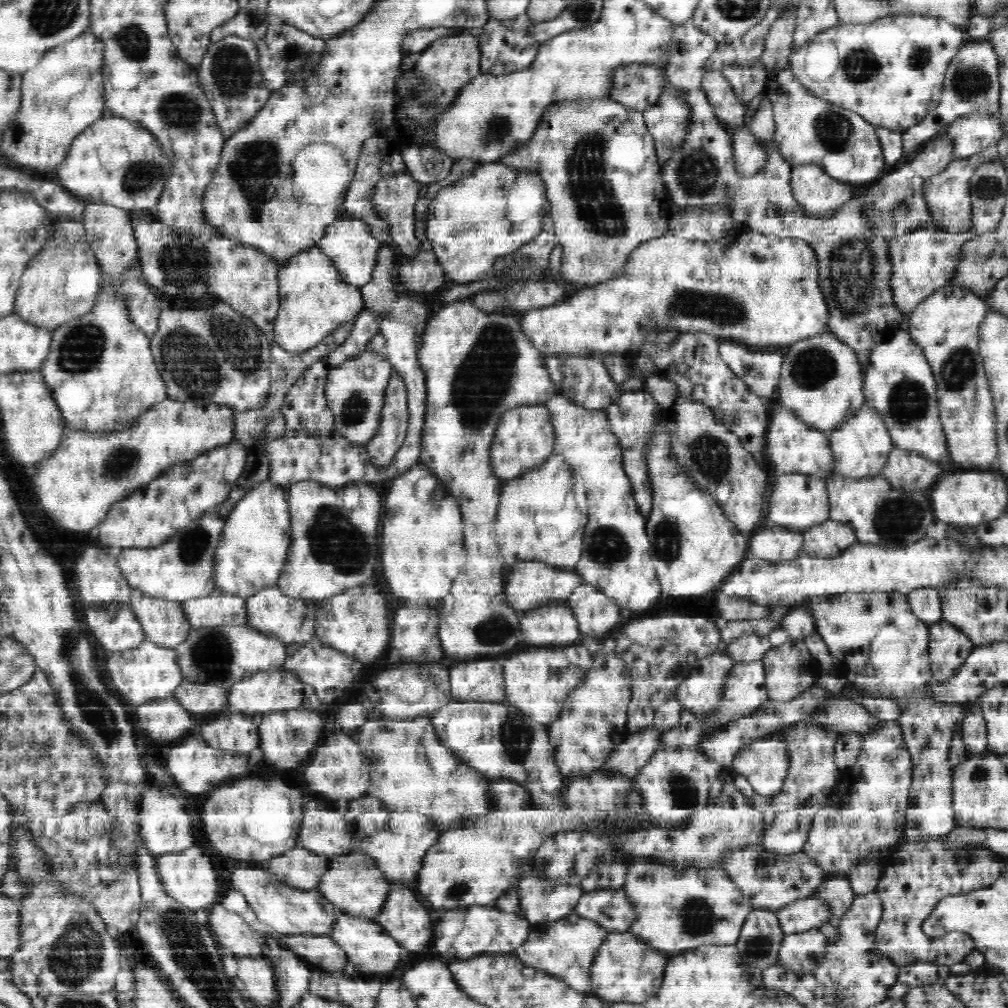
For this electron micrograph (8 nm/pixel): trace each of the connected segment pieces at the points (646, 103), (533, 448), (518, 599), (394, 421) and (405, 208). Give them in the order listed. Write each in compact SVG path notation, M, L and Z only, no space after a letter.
M637 61L618 67L611 74L609 99L643 113L662 100L666 77L660 65Z
M517 405L508 409L500 418L490 450L490 464L493 473L501 480L515 479L529 469L539 467L553 454L554 436L549 410L545 405Z
M517 561L505 579L504 598L506 604L524 614L532 609L549 605L550 602L565 603L572 590L581 582L581 578L574 570L558 569L540 561Z
M393 370L387 386L379 432L374 439L365 443L374 466L388 466L395 458L407 438L408 417L406 381Z
M401 172L400 174L392 175L390 178L382 178L378 182L378 188L374 192L374 205L378 209L378 215L387 221L388 226L391 227L390 234L392 234L394 244L398 246L402 256L414 256L419 250L421 240L415 236L416 220L415 214L416 202L420 198L420 188L422 183L417 181L408 172Z

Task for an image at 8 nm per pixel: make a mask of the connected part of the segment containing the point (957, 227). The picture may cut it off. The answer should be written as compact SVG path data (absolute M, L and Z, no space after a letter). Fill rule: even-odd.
M981 153L964 159L957 158L948 164L948 168L944 172L926 180L924 192L922 193L924 193L928 209L930 209L930 222L932 224L951 233L963 233L970 230L973 224L971 223L972 207L968 184L973 173L976 172L977 166L984 161L999 162L997 156L994 156L994 158L985 158Z

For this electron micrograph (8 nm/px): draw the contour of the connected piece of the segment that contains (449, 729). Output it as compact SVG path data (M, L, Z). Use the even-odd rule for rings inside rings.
M452 699L430 716L440 742L451 748L464 764L471 765L491 781L512 778L522 786L527 786L535 807L550 811L568 809L563 792L566 776L561 774L553 760L547 726L532 720L515 706L496 701Z

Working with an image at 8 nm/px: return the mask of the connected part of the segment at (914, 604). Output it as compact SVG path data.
M916 588L907 594L912 612L928 625L943 620L939 591L935 588Z

